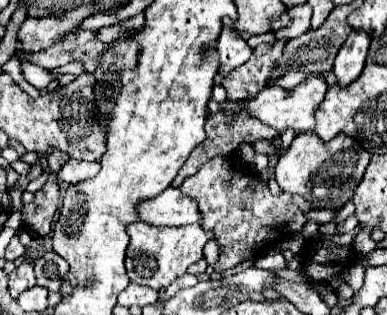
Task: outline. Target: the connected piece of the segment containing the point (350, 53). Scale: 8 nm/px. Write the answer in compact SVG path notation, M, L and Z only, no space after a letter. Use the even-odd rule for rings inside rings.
M367 31L349 33L349 37L343 43L343 47L339 49L339 55L335 57L335 65L333 65L339 85L345 87L361 75L369 43L371 43L371 35L367 35Z

